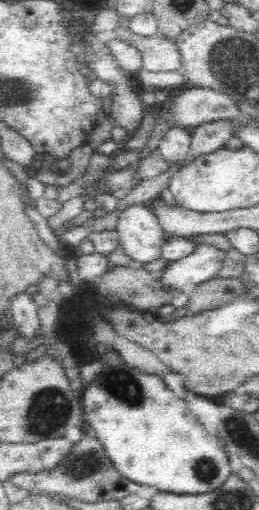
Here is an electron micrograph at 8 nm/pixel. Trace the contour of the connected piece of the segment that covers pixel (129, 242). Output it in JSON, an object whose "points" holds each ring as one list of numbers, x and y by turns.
{"points":[[132,204,118,216,116,230,124,253,142,265,161,256,164,230,148,204]]}

